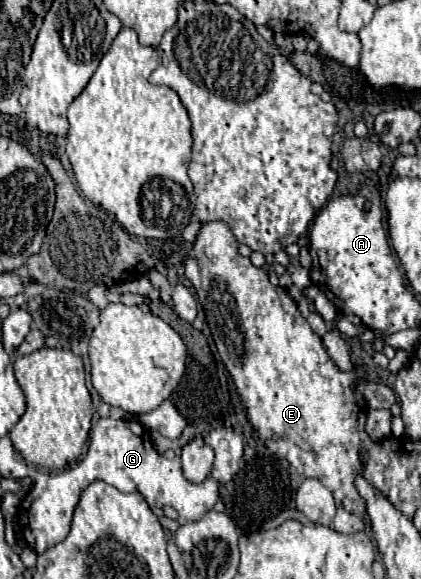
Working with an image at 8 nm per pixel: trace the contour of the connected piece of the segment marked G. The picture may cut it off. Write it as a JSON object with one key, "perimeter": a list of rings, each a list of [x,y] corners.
{"perimeter":[[[100,417],[98,423],[94,425],[92,437],[90,437],[90,449],[82,459],[82,463],[78,463],[72,469],[66,469],[64,475],[42,473],[28,467],[26,477],[30,477],[34,483],[19,505],[18,522],[23,538],[38,553],[44,553],[48,547],[56,545],[68,535],[78,497],[94,479],[104,479],[106,483],[114,485],[122,493],[140,491],[146,497],[150,507],[172,505],[180,513],[180,525],[198,521],[218,501],[216,479],[208,477],[200,485],[186,481],[182,475],[180,459],[178,457],[166,459],[164,455],[160,455],[138,421],[124,421],[124,419],[112,419],[112,417]]]}

